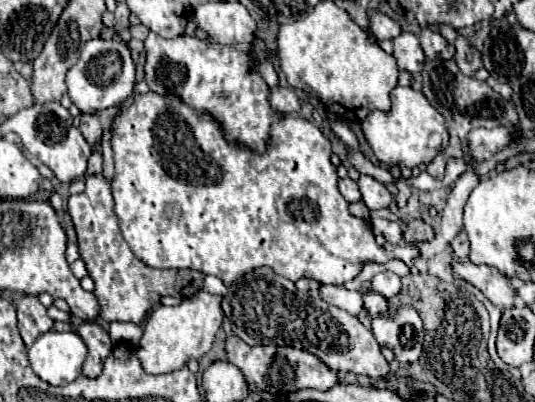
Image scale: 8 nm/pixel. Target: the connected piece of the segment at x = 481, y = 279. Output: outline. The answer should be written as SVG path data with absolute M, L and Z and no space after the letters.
M458 261L452 265L456 277L478 287L486 299L490 299L496 307L508 309L516 301L516 291L510 285L510 277L496 271L496 267L474 265L470 261Z

